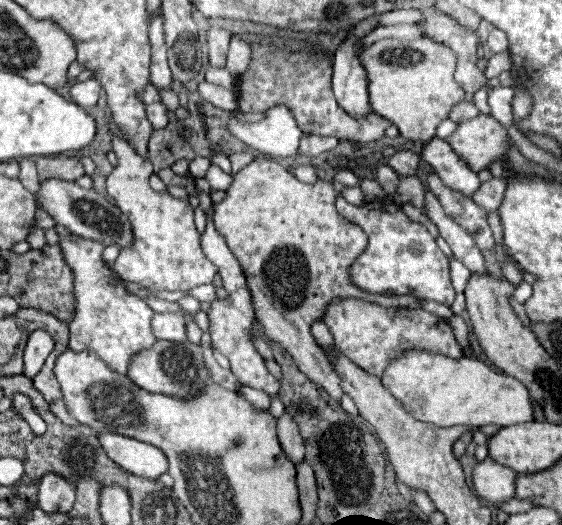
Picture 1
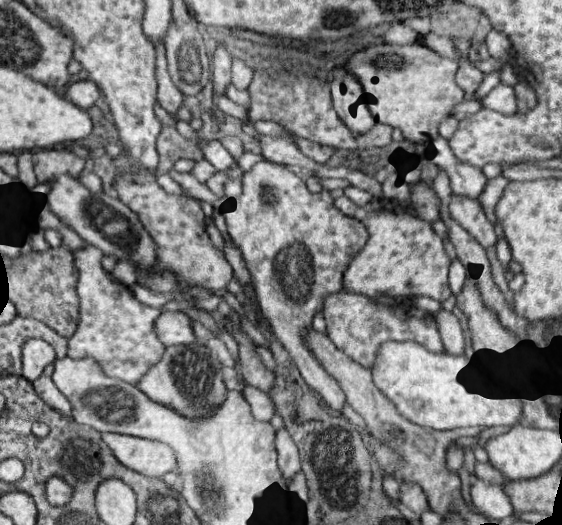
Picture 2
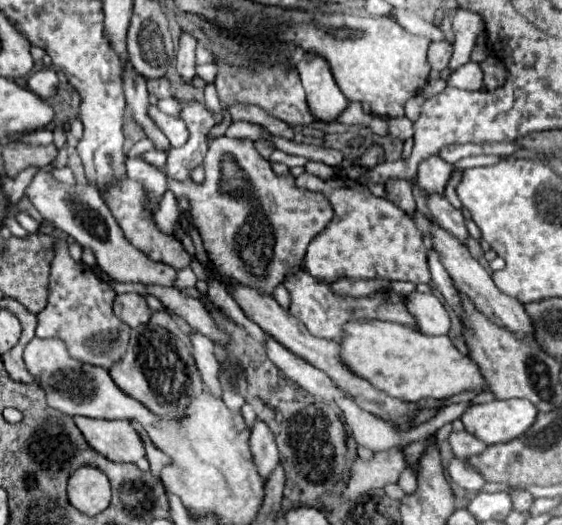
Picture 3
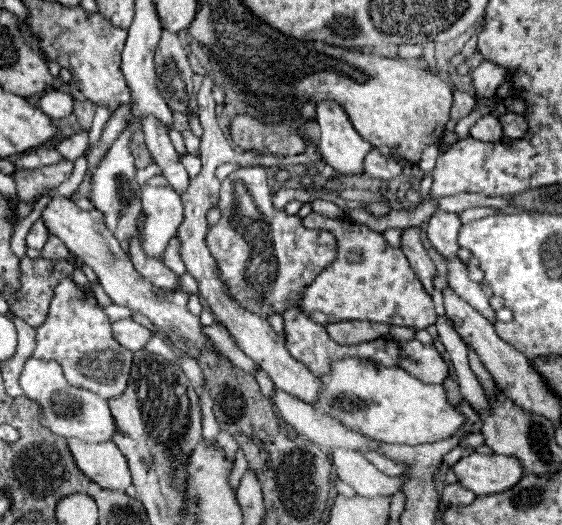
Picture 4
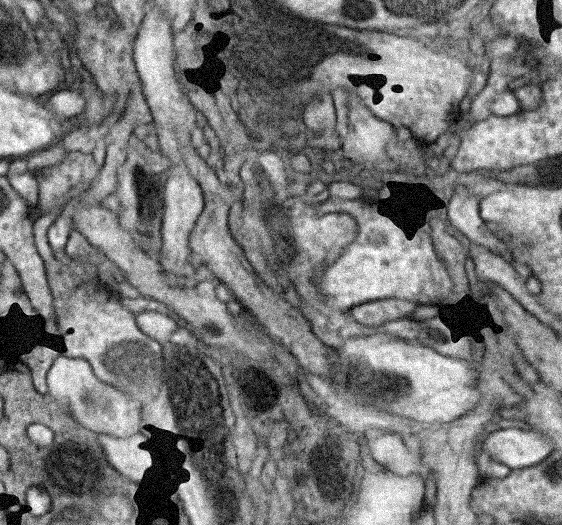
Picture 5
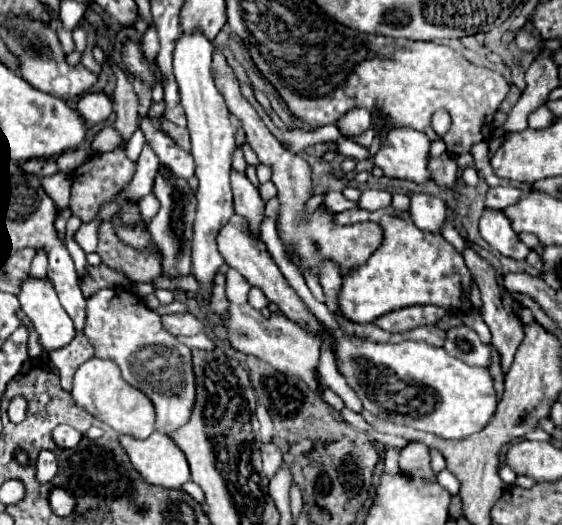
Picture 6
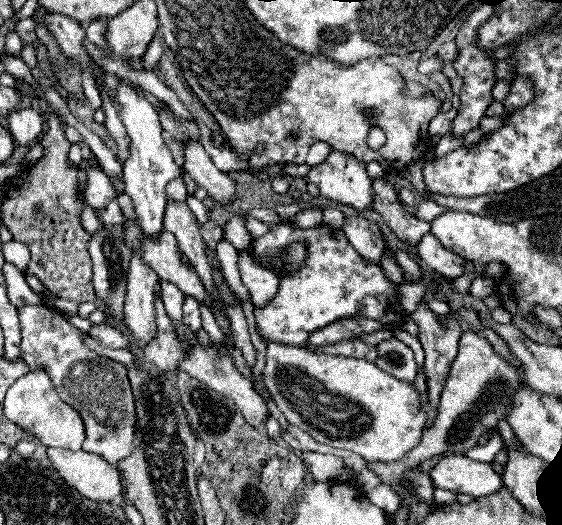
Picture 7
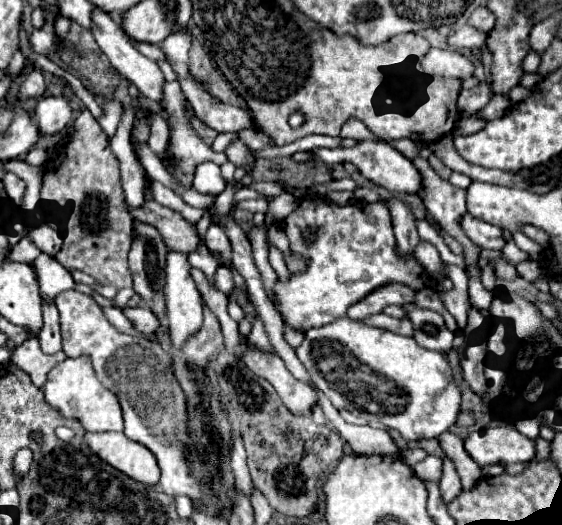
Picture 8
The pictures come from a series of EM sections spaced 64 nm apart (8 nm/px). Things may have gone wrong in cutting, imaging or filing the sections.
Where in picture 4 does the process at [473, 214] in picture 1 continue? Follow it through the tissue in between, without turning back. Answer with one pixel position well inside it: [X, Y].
[457, 273]

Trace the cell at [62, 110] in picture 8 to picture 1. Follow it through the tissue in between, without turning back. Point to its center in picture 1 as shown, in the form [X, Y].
[86, 94]

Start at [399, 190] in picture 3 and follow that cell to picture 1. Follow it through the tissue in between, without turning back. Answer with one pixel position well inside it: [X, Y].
[411, 191]

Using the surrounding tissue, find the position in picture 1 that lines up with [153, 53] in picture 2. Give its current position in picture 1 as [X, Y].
[149, 48]

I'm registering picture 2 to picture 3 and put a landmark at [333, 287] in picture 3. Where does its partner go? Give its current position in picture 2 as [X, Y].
[361, 306]

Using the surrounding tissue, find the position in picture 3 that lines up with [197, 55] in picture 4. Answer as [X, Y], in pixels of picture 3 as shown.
[175, 26]

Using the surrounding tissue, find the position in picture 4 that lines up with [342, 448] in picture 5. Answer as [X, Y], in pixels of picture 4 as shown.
[309, 465]

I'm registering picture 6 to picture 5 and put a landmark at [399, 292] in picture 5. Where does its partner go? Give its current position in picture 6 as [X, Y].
[428, 301]

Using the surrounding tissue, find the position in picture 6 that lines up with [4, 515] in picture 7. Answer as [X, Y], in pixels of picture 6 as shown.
[71, 500]

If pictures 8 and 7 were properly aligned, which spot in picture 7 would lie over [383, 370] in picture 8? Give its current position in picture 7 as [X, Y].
[343, 395]

